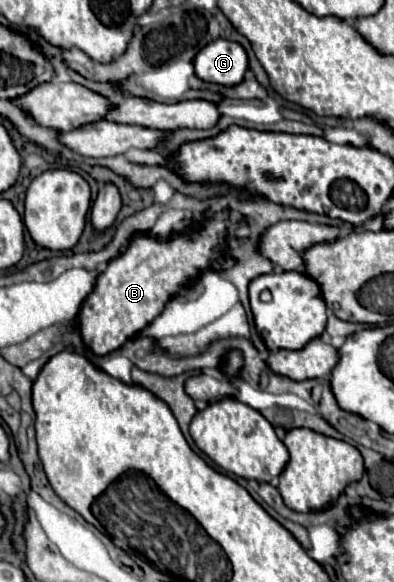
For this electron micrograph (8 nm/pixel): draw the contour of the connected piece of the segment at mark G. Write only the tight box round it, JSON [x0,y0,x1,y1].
[193,38,247,86]

